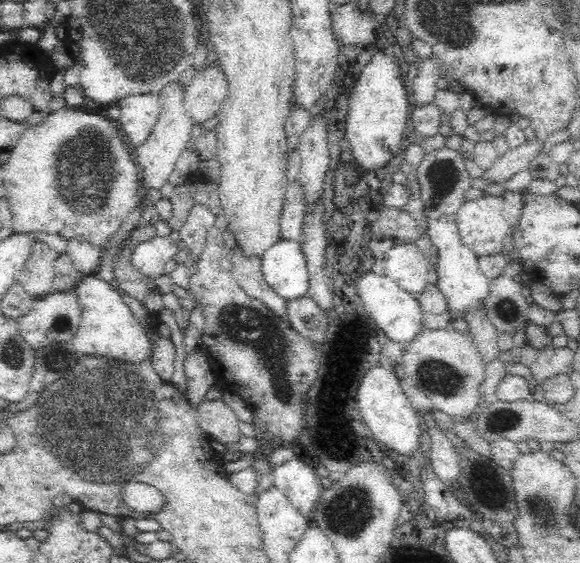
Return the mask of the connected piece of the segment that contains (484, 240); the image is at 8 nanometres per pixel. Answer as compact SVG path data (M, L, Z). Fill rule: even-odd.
M484 195L478 200L469 200L462 204L460 210L458 210L458 216L456 216L456 224L458 225L458 231L462 243L467 247L470 247L478 257L495 255L502 253L506 258L506 264L519 263L518 259L513 257L513 232L509 228L508 222L506 222L504 212L504 203L501 195Z

